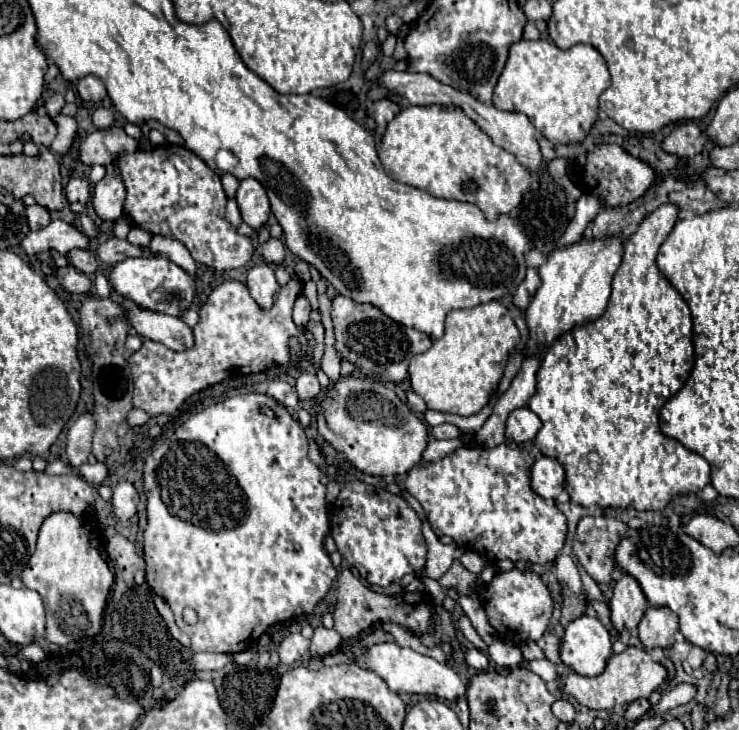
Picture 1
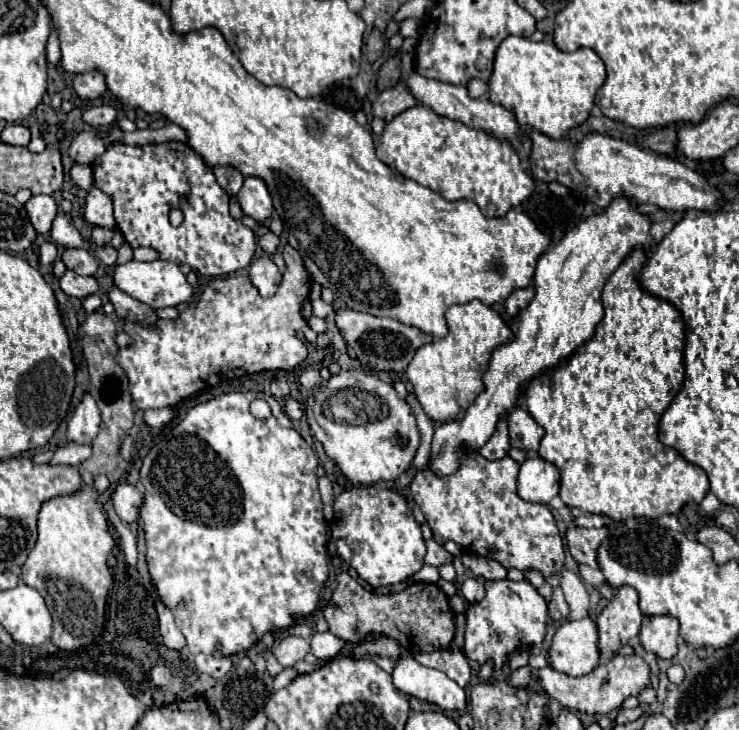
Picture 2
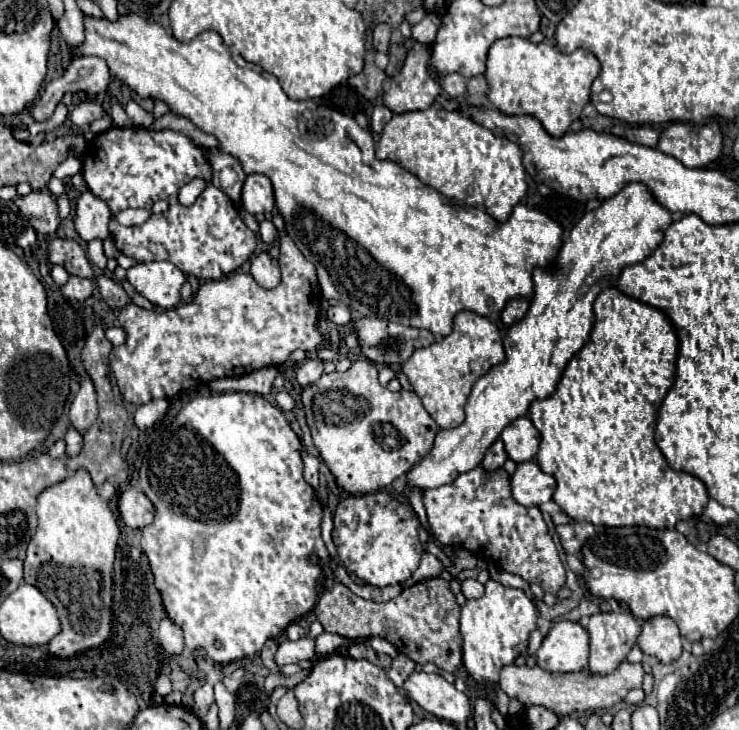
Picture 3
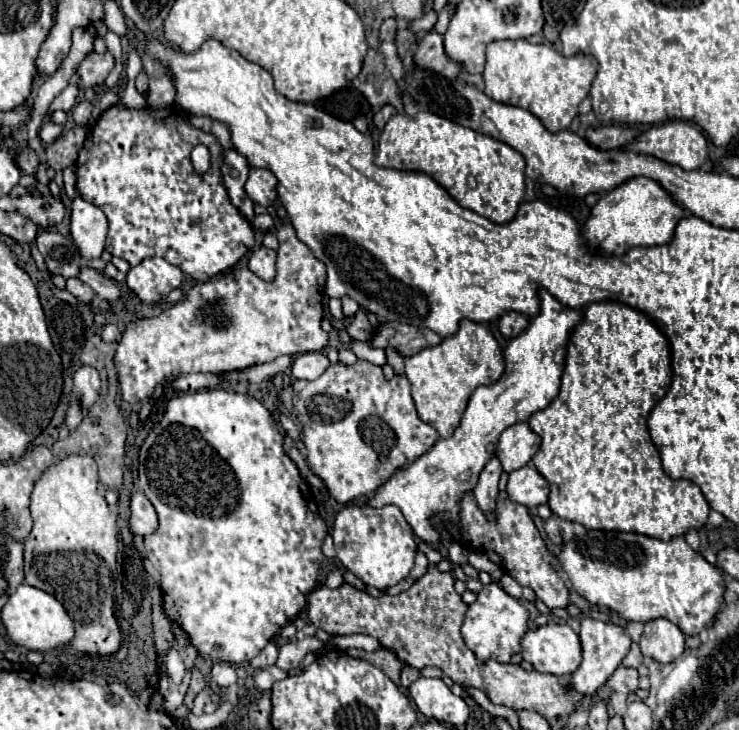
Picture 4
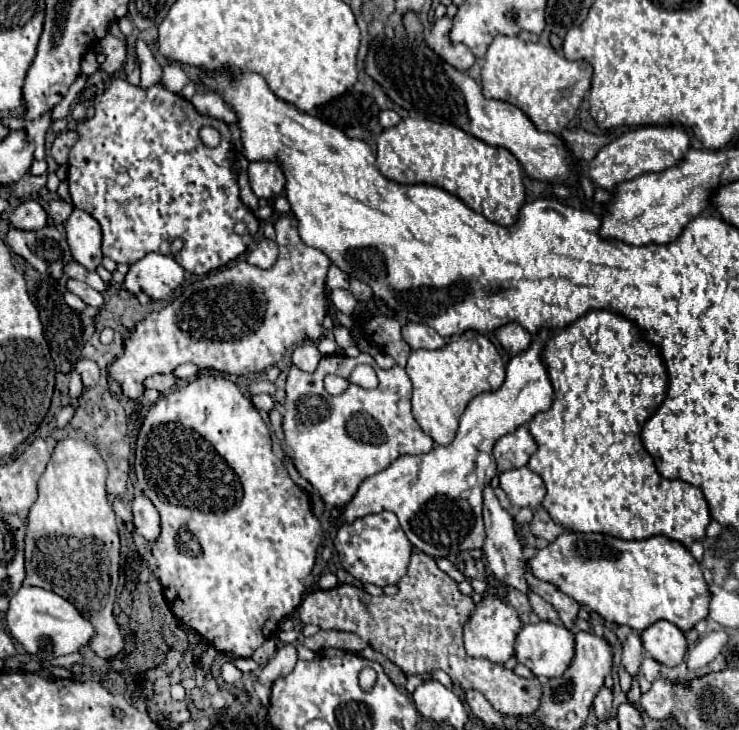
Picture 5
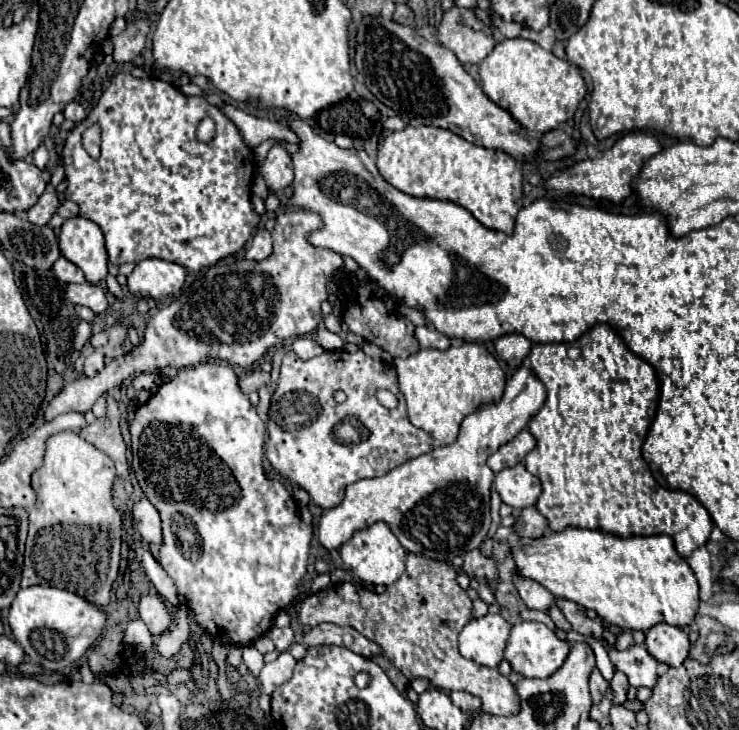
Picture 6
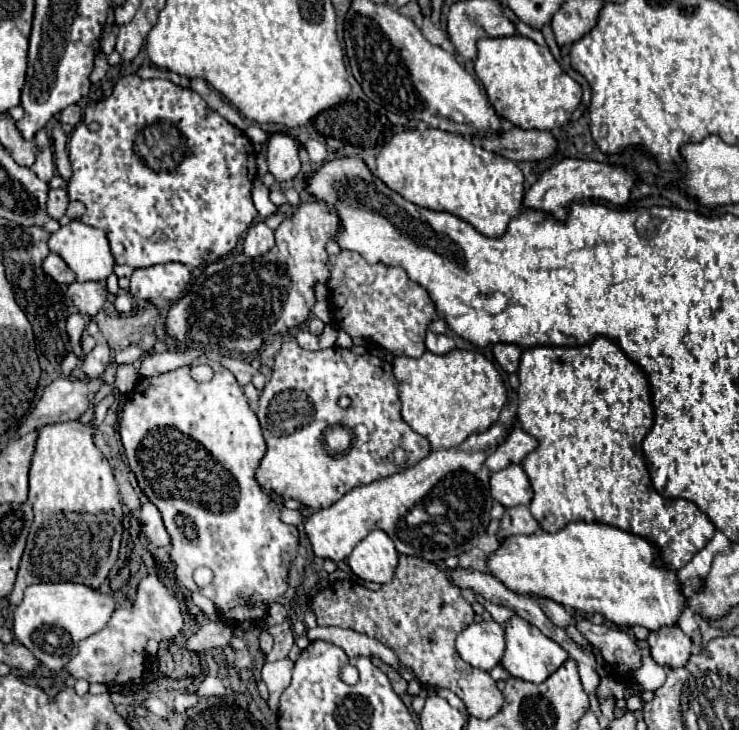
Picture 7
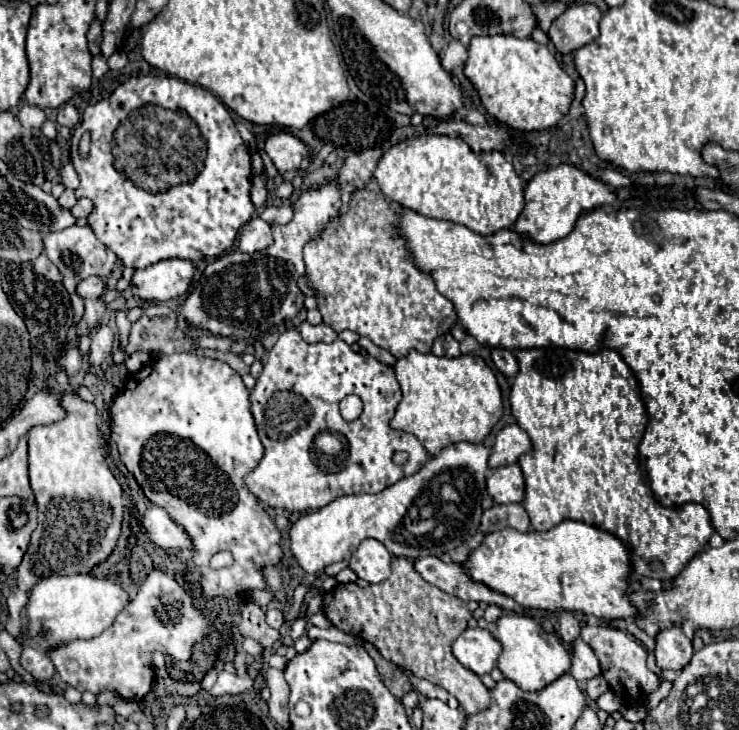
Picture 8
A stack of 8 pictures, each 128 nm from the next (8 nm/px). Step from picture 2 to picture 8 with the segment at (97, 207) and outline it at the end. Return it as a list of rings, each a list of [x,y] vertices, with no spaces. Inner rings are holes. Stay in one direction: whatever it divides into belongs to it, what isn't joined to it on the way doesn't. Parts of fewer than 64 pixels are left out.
[[[70,226],[66,230],[60,232],[50,232],[44,238],[44,250],[48,254],[48,258],[58,266],[58,270],[62,272],[64,278],[64,286],[70,294],[74,294],[74,288],[80,280],[88,278],[88,276],[100,276],[100,278],[108,278],[110,272],[116,268],[116,254],[106,248],[96,234],[92,232],[90,226]]]

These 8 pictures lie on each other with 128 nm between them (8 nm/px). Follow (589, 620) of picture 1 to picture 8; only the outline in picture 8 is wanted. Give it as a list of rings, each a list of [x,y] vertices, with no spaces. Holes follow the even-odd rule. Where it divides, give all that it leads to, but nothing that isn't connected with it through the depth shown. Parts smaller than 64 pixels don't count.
[[[504,614],[496,626],[494,636],[502,644],[502,654],[498,658],[498,668],[502,674],[518,684],[522,690],[538,692],[550,682],[554,682],[558,676],[566,674],[570,670],[570,652],[560,644],[556,636],[546,634],[532,618],[520,616],[520,614]]]

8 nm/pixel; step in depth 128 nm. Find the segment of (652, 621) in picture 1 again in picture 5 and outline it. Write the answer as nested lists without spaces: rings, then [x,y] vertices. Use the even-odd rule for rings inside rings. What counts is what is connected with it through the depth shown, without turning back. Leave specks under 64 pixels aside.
[[[658,620],[642,632],[644,654],[666,666],[678,666],[686,654],[684,634],[666,620]]]

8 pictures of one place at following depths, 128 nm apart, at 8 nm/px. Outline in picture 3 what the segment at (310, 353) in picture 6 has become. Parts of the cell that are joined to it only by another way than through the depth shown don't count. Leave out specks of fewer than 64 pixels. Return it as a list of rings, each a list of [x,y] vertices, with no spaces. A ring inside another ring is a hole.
[[[306,358],[302,364],[296,368],[296,380],[300,386],[310,386],[322,376],[322,362],[318,358]]]

